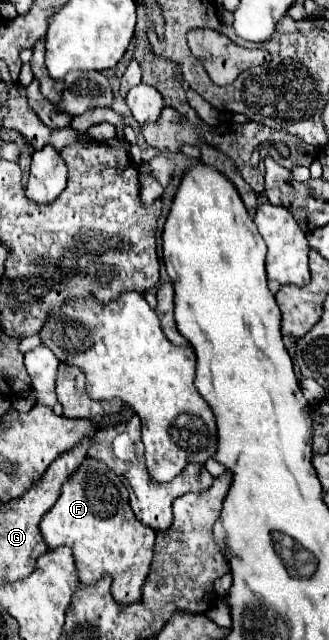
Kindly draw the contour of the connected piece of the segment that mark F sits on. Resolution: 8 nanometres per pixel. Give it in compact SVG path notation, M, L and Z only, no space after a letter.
M86 458L82 468L62 486L58 502L42 518L40 532L50 550L60 546L72 550L82 584L96 584L104 574L110 574L114 580L112 596L118 604L128 606L142 598L156 532L134 516L126 486L104 462Z

